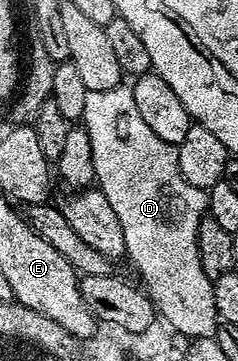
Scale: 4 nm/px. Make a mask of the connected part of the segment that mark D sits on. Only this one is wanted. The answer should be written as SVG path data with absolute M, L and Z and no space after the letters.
M120 84L109 88L105 92L97 92L96 90L87 91L81 122L82 125L87 127L87 131L89 132L89 144L93 144L93 168L95 169L97 189L103 193L105 200L109 200L109 205L113 208L113 212L117 212L117 220L121 220L121 232L125 232L126 257L128 259L131 258L132 264L139 269L139 274L143 277L144 282L142 282L142 285L145 287L147 293L151 295L151 301L155 304L158 316L169 320L174 325L177 335L185 336L187 340L212 337L215 333L215 327L221 321L215 307L215 301L213 300L213 288L215 284L213 279L205 272L205 268L201 268L201 260L197 252L197 228L201 219L207 214L207 191L193 188L193 184L189 184L185 180L185 176L181 176L178 149L169 145L165 140L161 140L161 136L155 135L149 129L149 124L145 124L145 119L141 117L141 112L137 112L137 100L133 100L133 92L130 85Z

